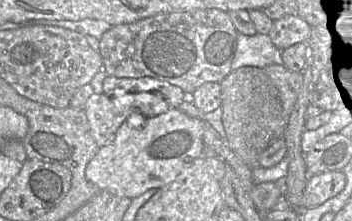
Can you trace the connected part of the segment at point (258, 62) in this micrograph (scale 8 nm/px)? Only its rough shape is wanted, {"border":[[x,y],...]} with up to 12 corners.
{"border":[[237,32],[233,71],[283,64],[269,34]]}

